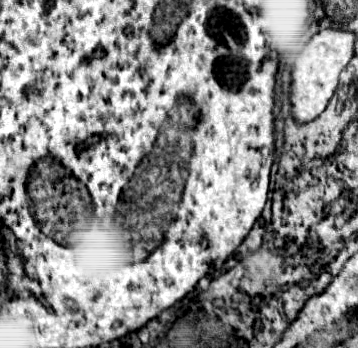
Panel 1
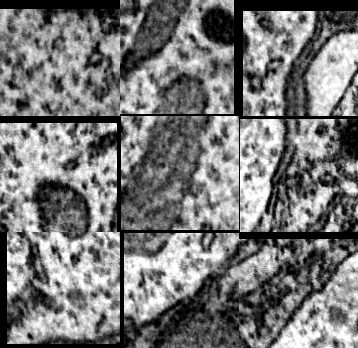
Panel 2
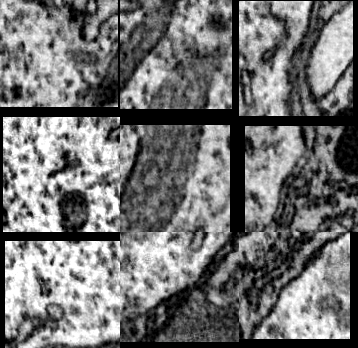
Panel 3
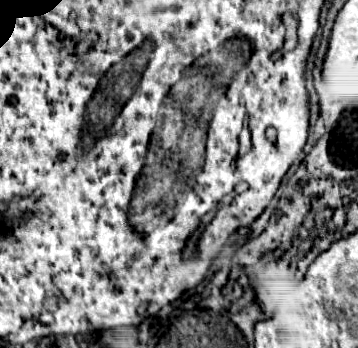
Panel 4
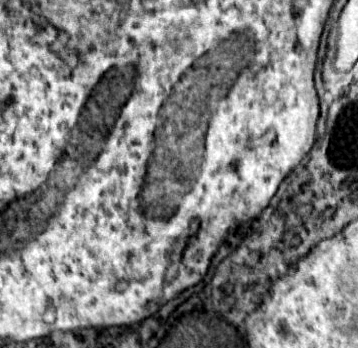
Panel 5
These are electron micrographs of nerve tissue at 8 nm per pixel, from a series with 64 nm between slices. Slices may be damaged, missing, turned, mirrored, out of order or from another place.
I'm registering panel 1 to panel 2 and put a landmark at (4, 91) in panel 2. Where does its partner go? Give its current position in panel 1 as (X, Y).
(4, 82)

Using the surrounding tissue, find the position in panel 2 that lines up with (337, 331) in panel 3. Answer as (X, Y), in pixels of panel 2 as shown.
(344, 346)

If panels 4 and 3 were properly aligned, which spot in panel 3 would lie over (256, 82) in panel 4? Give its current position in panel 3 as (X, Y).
(251, 82)

